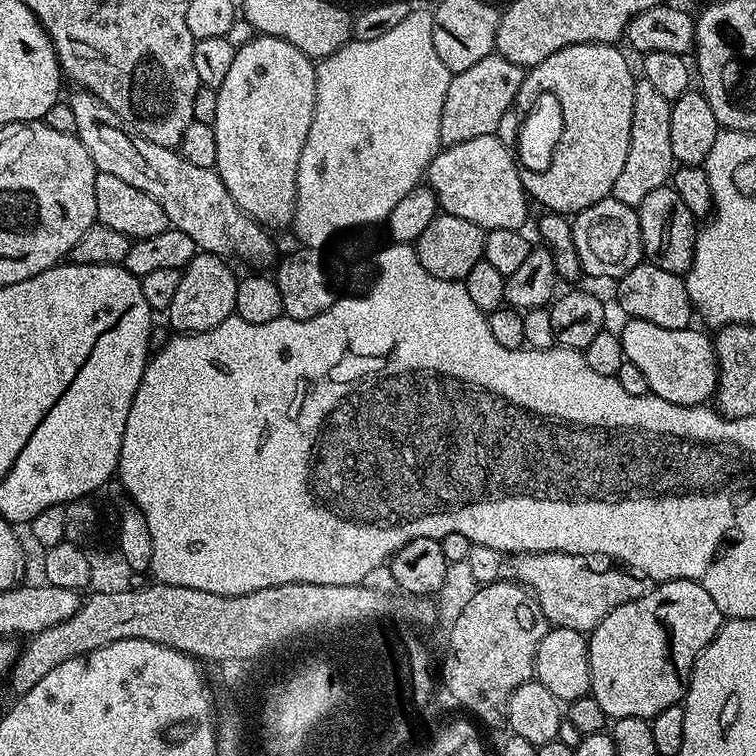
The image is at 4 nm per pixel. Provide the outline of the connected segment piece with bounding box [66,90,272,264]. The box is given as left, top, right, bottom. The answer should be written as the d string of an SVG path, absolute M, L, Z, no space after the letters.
M76 90L73 93L72 97L67 97L66 103L70 106L70 110L74 110L76 123L74 134L80 139L82 146L86 146L97 172L114 174L114 178L122 178L122 182L130 182L130 186L142 190L142 194L150 194L150 198L154 198L154 202L162 206L169 225L188 234L200 252L210 252L214 256L225 258L241 256L242 259L253 260L256 264L271 258L272 240L268 237L271 236L269 229L257 220L253 220L251 216L247 216L238 207L234 198L230 198L222 178L213 169L194 166L191 162L186 162L179 151L157 146L154 142L142 138L137 132L129 130L121 124L118 114L114 114L114 110L110 110L110 106L106 106L106 102L102 102L94 94L83 90Z

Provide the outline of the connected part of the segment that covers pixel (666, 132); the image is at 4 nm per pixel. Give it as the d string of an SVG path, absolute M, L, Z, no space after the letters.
M640 78L634 90L634 118L630 126L630 154L626 154L626 166L614 182L611 199L639 206L646 194L665 187L671 181L674 161L670 150L670 110L672 101L662 98L653 84Z

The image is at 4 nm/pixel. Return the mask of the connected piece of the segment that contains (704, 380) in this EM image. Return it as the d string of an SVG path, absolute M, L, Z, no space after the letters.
M631 318L623 322L624 329L619 329L618 335L625 361L642 370L651 395L678 406L707 405L715 397L716 385L720 382L716 345L709 337L707 340L696 326L666 330L666 326L654 326L654 322Z

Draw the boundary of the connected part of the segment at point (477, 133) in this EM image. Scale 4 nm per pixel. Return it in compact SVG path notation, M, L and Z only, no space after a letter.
M498 54L482 58L482 62L474 62L470 70L455 73L446 90L446 102L442 102L441 145L470 142L470 138L495 136L502 114L517 103L516 95L524 84L524 76L525 69Z

